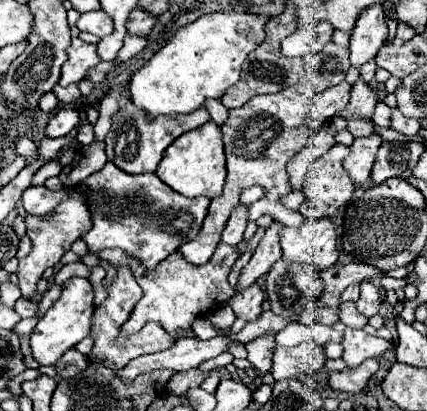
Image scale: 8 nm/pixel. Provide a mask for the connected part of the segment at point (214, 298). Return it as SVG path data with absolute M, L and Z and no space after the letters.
M220 243L216 247L216 253L212 255L212 259L204 265L192 265L188 263L178 251L168 255L162 263L158 263L156 269L148 271L140 265L140 261L124 255L120 249L104 249L100 253L102 259L108 259L110 265L114 269L118 267L130 267L130 271L134 271L136 283L142 287L144 297L138 301L138 305L134 307L134 311L130 313L128 321L122 325L120 335L134 335L138 333L148 321L156 321L162 325L162 329L166 329L168 335L172 337L182 337L182 333L192 331L192 323L204 315L206 311L214 309L216 303L226 303L226 299L230 299L230 295L234 293L228 285L228 273L234 265L234 261L238 259L236 247L228 247L224 243Z

